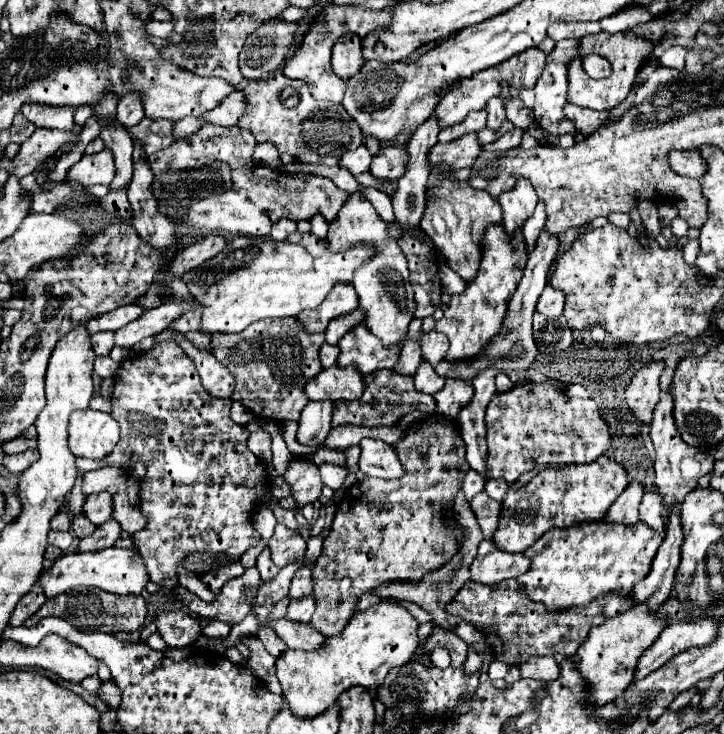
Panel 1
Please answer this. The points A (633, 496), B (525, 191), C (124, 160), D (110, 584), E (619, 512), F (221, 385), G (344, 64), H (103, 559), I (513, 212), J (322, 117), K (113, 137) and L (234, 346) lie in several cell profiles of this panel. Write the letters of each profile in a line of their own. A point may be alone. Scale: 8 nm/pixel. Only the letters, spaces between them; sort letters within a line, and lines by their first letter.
A E
B I
C K
D H
F
G
J
L

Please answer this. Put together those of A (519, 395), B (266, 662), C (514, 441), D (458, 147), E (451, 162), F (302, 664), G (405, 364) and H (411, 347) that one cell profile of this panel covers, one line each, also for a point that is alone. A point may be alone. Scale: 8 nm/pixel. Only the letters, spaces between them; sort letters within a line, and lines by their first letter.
A C
B
D E
F
G H

